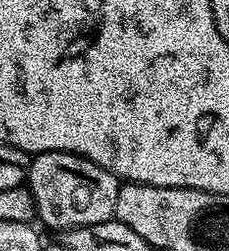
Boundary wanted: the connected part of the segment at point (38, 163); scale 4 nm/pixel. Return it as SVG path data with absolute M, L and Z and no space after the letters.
M47 151L29 162L27 188L33 194L40 220L53 225L76 227L114 220L115 199L119 199L121 187L117 174L77 153Z

